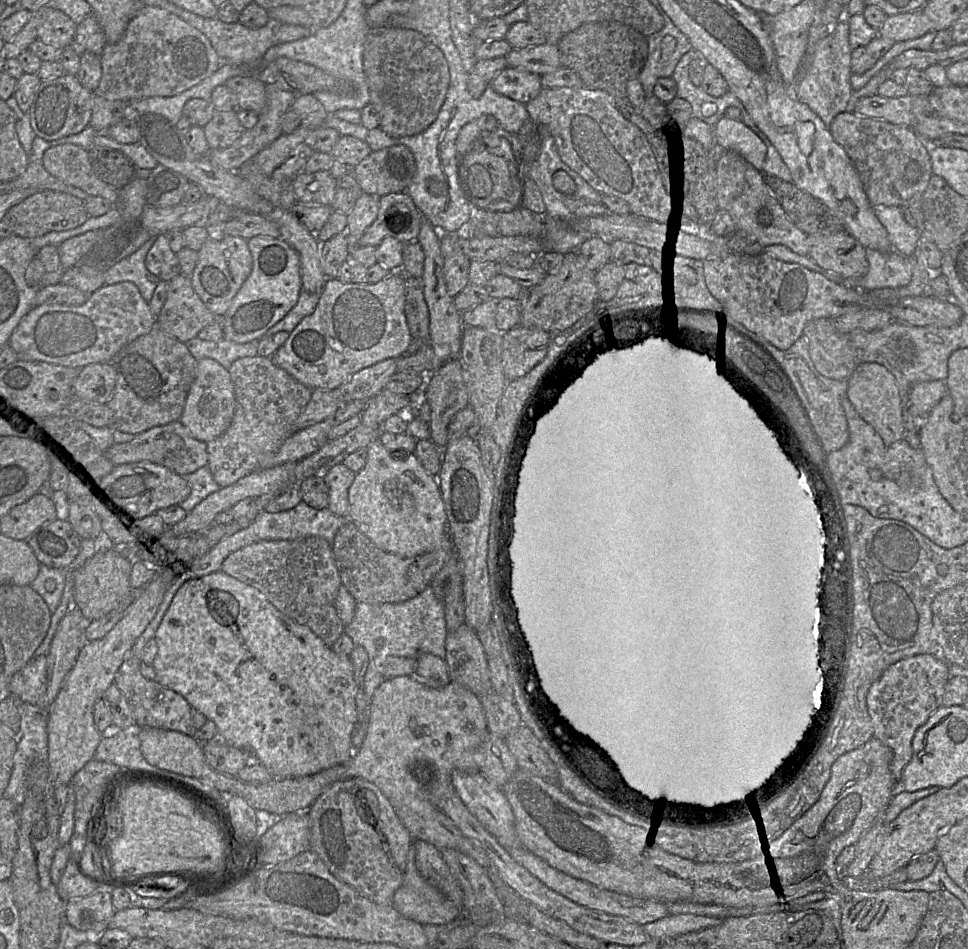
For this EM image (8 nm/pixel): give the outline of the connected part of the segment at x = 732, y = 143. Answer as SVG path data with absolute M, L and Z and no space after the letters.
M722 117L714 126L714 136L716 143L726 151L736 152L756 170L762 171L766 146L741 120Z

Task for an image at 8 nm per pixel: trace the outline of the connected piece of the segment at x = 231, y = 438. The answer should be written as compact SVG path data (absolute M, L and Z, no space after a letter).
M254 356L235 360L228 369L235 392L235 411L228 429L207 443L208 467L220 488L230 486L258 469L259 463L272 458L284 441L295 432L295 421L312 396L312 389L298 382L285 370L276 366L271 357Z

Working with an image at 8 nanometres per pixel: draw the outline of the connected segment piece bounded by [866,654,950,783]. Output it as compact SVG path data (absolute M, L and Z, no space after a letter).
M920 654L894 663L869 688L866 704L873 725L873 737L892 752L889 768L896 783L912 757L915 731L941 705L949 678L948 664L940 656Z

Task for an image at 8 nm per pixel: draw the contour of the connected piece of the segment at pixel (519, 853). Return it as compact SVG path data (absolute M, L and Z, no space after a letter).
M523 846L508 848L506 851L517 863L527 869L548 888L589 909L597 910L609 915L620 916L640 925L653 923L669 915L667 903L651 899L631 897L625 894L602 889L589 882L576 879L551 867L544 860L526 850Z

